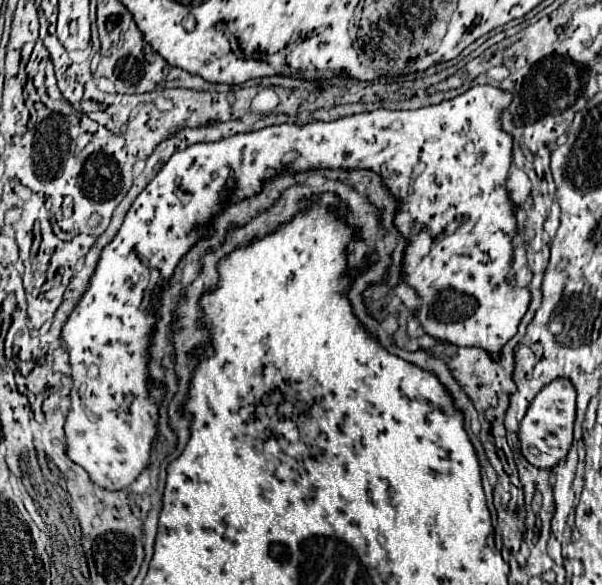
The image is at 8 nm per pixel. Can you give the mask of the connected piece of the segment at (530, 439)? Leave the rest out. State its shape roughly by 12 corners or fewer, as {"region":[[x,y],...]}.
{"region":[[543,387],[521,429],[521,455],[539,469],[565,459],[575,389]]}

